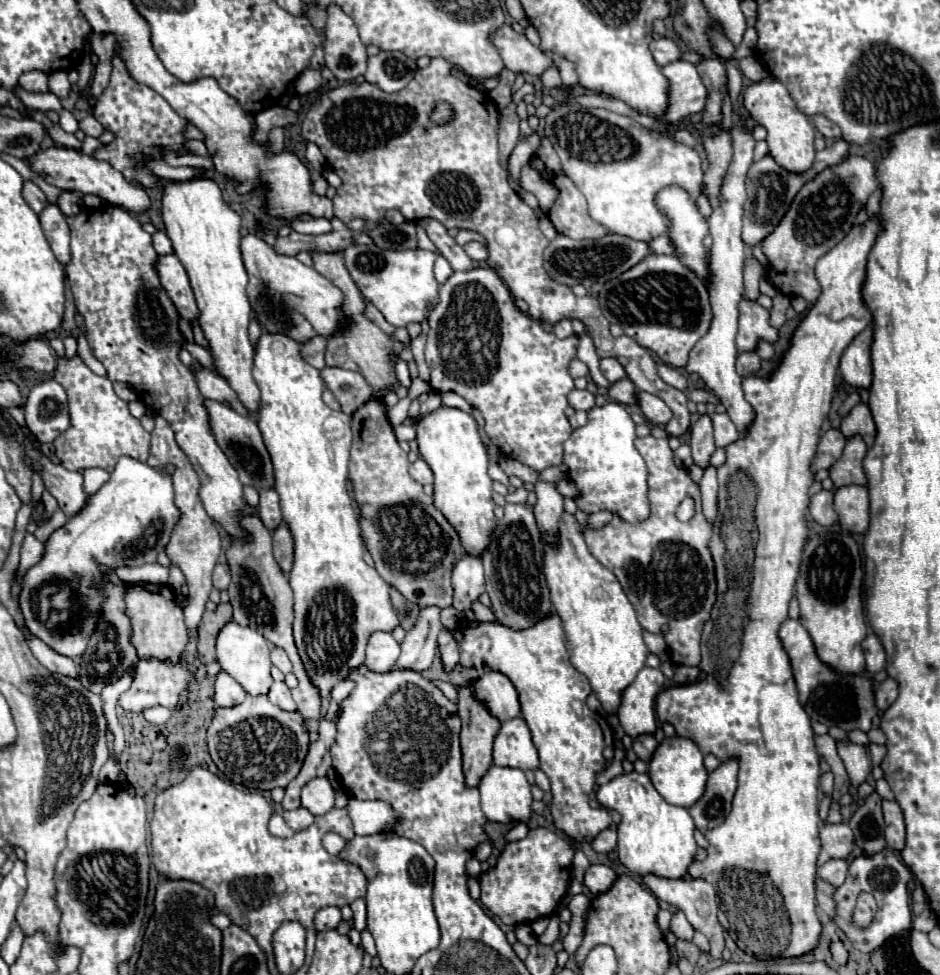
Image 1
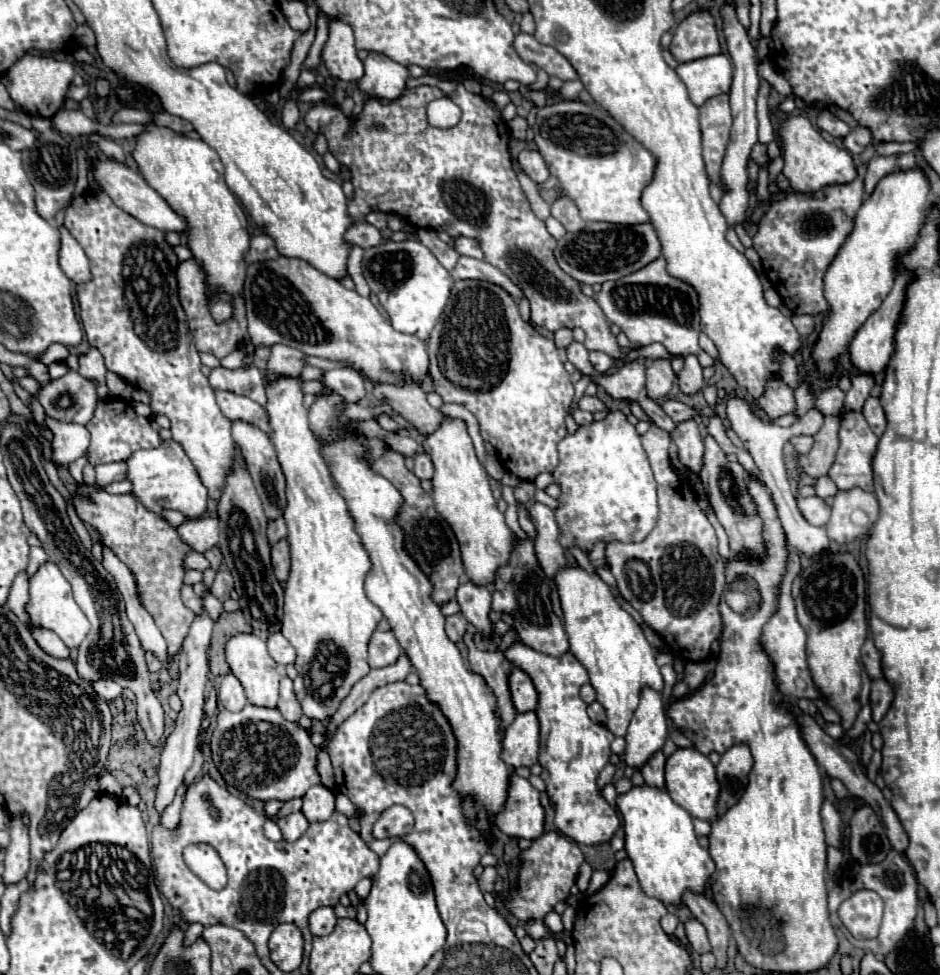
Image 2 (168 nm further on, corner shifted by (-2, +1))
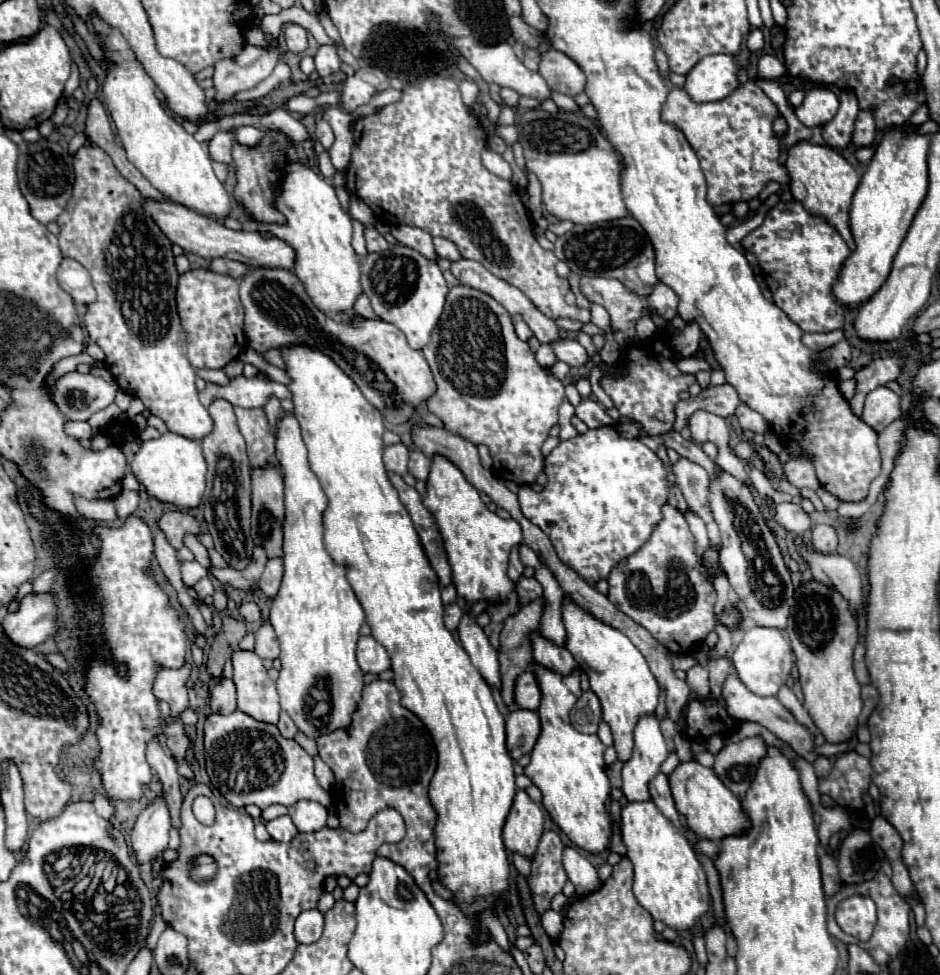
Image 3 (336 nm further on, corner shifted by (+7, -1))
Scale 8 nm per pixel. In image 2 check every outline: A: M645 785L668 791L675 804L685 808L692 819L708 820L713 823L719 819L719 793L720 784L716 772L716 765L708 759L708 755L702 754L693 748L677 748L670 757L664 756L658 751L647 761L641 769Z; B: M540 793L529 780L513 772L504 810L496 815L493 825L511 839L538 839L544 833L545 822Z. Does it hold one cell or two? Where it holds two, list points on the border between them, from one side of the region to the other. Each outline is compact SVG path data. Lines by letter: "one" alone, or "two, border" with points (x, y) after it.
A: two, border (667, 758), (664, 764), (666, 790)
B: one

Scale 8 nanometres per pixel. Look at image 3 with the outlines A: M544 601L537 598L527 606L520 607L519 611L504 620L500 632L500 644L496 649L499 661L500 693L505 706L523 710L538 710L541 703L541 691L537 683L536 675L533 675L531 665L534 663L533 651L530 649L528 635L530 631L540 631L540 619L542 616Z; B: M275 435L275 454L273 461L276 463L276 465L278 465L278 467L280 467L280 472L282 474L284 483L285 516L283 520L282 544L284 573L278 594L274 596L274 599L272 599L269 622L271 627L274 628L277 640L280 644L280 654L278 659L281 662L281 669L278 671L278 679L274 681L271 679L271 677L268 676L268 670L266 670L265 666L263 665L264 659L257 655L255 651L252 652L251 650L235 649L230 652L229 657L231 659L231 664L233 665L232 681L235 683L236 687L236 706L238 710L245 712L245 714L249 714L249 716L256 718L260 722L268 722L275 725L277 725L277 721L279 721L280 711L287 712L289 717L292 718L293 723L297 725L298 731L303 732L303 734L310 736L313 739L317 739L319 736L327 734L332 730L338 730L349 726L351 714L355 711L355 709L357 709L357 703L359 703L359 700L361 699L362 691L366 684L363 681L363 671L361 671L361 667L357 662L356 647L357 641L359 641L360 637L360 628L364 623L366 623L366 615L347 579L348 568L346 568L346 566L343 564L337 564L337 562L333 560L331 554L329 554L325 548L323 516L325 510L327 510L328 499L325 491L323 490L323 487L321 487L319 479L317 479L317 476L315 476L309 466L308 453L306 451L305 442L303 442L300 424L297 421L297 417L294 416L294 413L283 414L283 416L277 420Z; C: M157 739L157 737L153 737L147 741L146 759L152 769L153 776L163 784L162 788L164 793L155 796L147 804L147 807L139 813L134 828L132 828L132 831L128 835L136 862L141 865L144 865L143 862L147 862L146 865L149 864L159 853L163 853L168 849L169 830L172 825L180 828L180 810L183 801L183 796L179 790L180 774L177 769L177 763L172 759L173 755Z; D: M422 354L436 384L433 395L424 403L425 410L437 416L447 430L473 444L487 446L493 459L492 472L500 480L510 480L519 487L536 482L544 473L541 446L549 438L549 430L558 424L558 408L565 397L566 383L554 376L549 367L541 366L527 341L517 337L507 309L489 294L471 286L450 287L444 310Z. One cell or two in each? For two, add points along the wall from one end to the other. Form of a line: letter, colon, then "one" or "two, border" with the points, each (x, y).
A: two, border (530, 669), (527, 668), (514, 681), (513, 701), (516, 707)
B: two, border (276, 681), (275, 689), (279, 698), (278, 704), (282, 710)
C: two, border (164, 793), (169, 819), (172, 824)
D: one

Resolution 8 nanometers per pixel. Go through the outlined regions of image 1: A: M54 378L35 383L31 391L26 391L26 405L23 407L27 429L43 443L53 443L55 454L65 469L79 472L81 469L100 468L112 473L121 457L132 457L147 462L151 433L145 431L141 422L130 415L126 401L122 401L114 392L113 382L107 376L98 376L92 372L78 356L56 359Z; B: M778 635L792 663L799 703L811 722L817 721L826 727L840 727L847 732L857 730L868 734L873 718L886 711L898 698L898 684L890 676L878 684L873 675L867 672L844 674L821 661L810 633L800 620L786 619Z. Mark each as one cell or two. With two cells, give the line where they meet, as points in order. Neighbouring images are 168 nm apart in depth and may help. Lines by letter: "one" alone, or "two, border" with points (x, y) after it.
A: two, border (53, 378), (65, 392), (69, 421), (67, 427), (53, 442)
B: two, border (877, 683), (874, 688), (874, 700), (875, 706), (880, 712)

